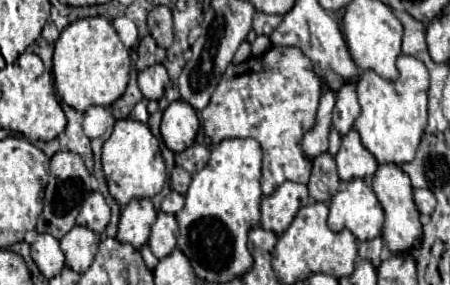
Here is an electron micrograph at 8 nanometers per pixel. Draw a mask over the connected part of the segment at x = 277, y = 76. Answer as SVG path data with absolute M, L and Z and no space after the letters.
M270 47L262 57L250 57L242 65L230 65L218 83L210 105L200 113L204 133L212 143L234 137L252 137L264 151L262 193L272 195L284 181L308 183L312 163L302 157L298 137L314 125L322 85L300 49Z

